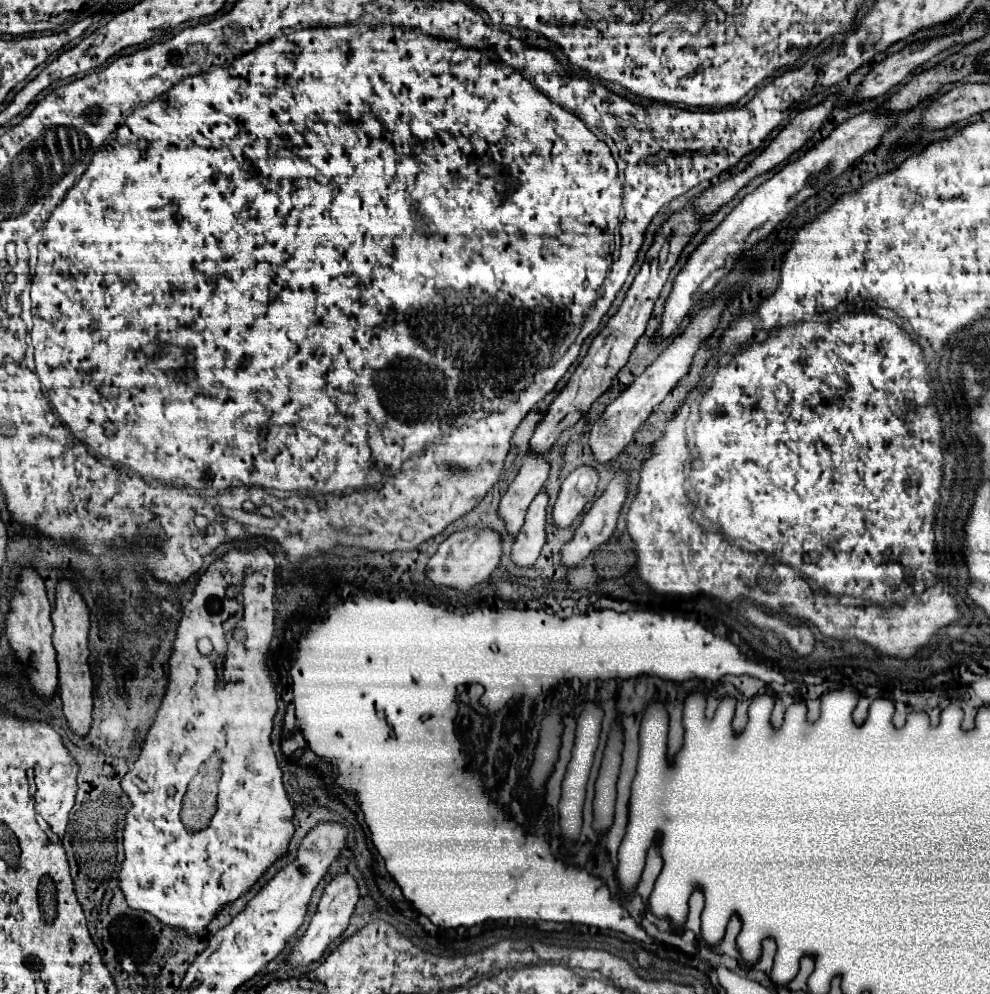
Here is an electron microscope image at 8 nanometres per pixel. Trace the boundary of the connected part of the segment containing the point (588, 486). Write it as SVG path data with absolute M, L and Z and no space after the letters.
M594 466L576 468L562 484L560 496L554 504L554 522L560 528L570 526L578 514L582 514L588 500L596 494L598 470Z

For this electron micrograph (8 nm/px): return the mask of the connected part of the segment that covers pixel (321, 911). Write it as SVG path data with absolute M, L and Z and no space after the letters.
M340 874L340 876L336 876L336 878L324 888L324 894L322 894L322 898L320 898L320 902L318 902L316 914L312 916L312 920L310 920L310 924L308 924L304 936L292 946L292 950L290 950L290 954L286 956L284 962L286 962L290 968L298 968L298 966L308 966L308 964L320 960L320 956L324 954L324 950L328 948L328 944L348 928L348 922L350 922L350 916L352 916L352 912L354 912L354 906L356 906L356 902L358 902L358 898L360 898L360 892L358 892L356 880L354 880L350 874Z

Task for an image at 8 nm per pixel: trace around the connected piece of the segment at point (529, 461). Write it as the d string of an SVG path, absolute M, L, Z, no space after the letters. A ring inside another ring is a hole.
M530 452L520 468L520 474L510 484L508 492L502 496L500 510L498 510L510 534L516 536L520 532L524 524L524 512L528 510L530 502L548 480L548 474L550 474L548 454Z

